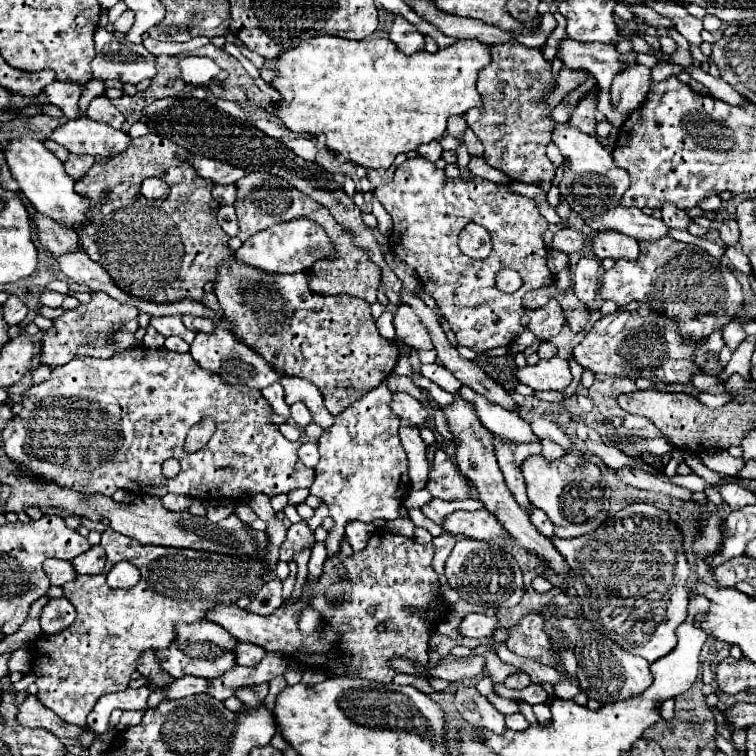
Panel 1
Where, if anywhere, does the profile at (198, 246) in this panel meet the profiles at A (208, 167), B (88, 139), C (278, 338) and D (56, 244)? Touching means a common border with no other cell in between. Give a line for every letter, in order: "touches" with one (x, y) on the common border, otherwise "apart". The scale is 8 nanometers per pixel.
A: touches (194, 170)
B: touches (121, 151)
C: touches (219, 265)
D: touches (77, 237)

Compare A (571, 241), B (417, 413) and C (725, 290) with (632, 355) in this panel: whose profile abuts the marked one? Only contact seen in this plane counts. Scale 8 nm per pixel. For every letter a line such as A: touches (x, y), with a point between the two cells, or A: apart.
A: apart
B: apart
C: touches (678, 325)

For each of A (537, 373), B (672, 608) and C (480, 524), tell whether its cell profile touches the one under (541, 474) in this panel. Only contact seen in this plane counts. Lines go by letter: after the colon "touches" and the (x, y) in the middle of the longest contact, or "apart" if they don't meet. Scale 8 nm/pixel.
A: apart
B: touches (583, 533)
C: apart

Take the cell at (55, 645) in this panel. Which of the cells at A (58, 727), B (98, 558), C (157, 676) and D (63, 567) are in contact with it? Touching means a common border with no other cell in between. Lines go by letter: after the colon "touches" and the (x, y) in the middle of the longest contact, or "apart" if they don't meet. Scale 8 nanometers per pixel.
A: touches (56, 713)
B: touches (103, 567)
C: touches (140, 655)
D: touches (69, 581)

